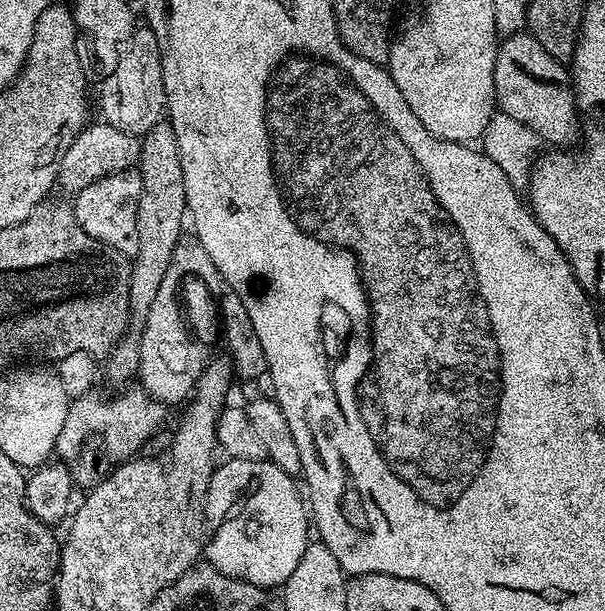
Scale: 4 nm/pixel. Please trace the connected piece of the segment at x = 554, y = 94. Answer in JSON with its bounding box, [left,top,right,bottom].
[494,32,580,148]

